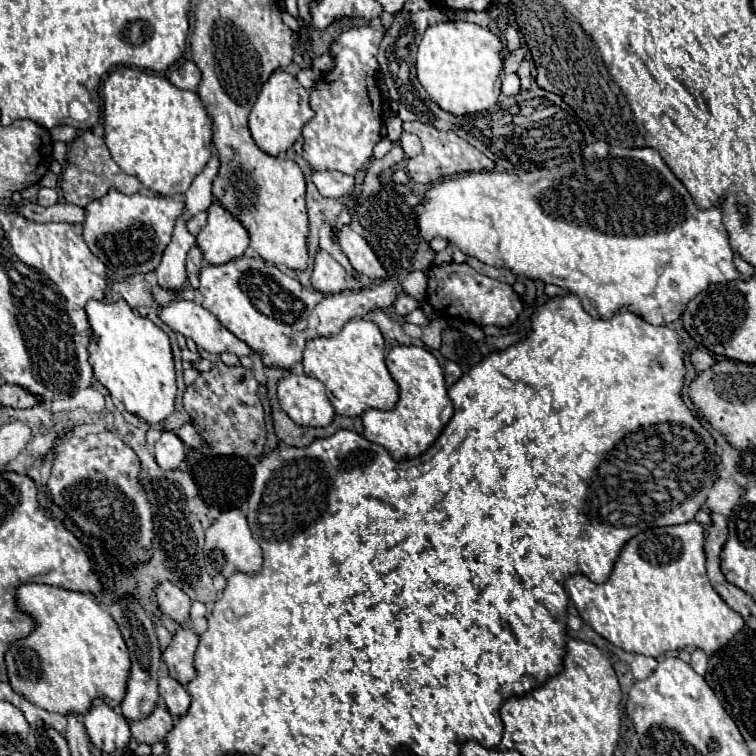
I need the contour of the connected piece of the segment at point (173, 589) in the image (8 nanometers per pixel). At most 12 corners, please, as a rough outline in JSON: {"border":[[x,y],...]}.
{"border":[[172,583],[156,591],[158,609],[178,625],[190,621],[190,599]]}

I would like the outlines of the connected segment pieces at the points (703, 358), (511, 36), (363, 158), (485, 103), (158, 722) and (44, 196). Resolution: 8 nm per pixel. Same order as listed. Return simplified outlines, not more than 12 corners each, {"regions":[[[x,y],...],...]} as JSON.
{"regions":[[[694,351],[692,363],[698,371],[716,365],[716,357],[706,351]],[[506,27],[504,39],[508,51],[522,45],[520,33],[514,27]],[[382,31],[330,43],[334,69],[310,91],[314,171],[356,175],[382,139]],[[488,27],[424,31],[416,73],[444,111],[496,105],[504,47]],[[160,703],[150,717],[130,723],[138,743],[154,745],[174,727]],[[42,187],[36,203],[42,207],[58,203],[56,189]]]}

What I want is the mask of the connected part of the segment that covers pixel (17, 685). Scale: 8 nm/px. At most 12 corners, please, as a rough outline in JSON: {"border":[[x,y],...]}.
{"border":[[26,583],[6,653],[32,705],[118,709],[130,655],[92,595]]}

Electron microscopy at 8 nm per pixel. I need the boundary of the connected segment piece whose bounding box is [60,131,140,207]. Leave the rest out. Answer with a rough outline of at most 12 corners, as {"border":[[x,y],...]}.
{"border":[[84,131],[70,147],[60,187],[86,207],[110,189],[140,191],[102,137]]}

